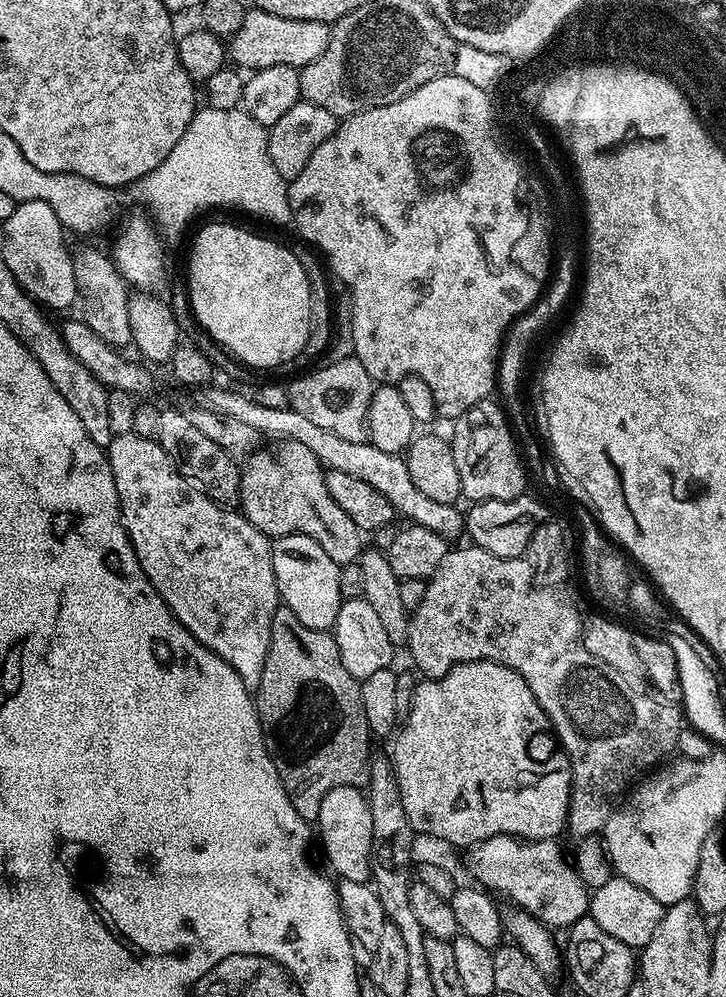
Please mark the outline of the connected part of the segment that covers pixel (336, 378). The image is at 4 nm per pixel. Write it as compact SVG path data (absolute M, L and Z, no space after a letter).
M355 355L341 360L328 360L321 368L300 376L286 388L289 405L310 422L346 438L349 442L365 443L368 440L368 411L374 391L374 377L366 374L366 366Z

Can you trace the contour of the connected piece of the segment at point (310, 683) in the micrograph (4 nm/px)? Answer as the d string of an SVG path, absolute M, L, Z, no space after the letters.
M277 607L270 626L270 646L266 654L266 666L262 670L262 682L258 682L258 686L254 689L254 699L256 701L256 712L260 715L260 725L264 731L264 744L267 746L270 758L282 778L282 786L286 790L294 810L298 810L298 814L303 820L309 822L319 821L322 798L326 798L326 794L330 794L330 790L334 790L338 786L363 789L368 784L369 763L374 756L374 751L372 751L374 737L368 731L366 710L362 710L360 680L352 677L342 664L342 658L339 657L338 646L331 631L310 630L306 626L302 626L298 622L298 618L294 618L294 614L289 608Z

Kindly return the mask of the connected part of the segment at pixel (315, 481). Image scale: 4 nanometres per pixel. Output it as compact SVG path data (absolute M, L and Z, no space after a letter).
M280 440L277 445L272 449L261 447L247 457L248 465L243 465L240 474L239 511L269 538L302 534L314 538L336 564L357 563L366 544L365 537L359 526L350 522L350 514L330 498L324 481L324 465L302 442Z

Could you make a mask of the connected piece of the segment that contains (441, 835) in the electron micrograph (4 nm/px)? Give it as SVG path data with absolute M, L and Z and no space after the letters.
M471 660L465 664L456 664L449 672L447 672L442 678L437 680L429 680L427 678L421 679L417 683L416 689L413 692L413 709L410 710L410 716L406 722L399 725L398 731L395 733L394 739L391 741L392 754L390 753L390 761L392 768L396 772L396 780L398 784L398 790L401 792L401 798L403 803L403 809L406 810L406 815L410 820L410 826L416 834L422 834L425 832L428 836L433 836L436 840L445 840L448 844L457 844L461 850L467 850L474 844L481 844L486 838L494 838L495 836L514 836L521 840L550 840L559 837L559 832L565 831L568 823L568 808L572 804L572 767L568 761L568 756L561 748L559 740L556 739L556 733L551 724L548 722L548 715L542 710L542 706L538 706L538 702L534 698L534 690L530 690L530 686L526 686L526 682L520 675L513 670L513 668L507 668L502 666L498 662L493 660Z

